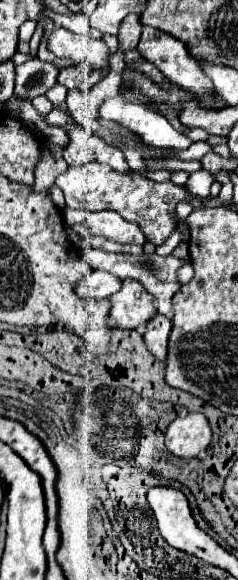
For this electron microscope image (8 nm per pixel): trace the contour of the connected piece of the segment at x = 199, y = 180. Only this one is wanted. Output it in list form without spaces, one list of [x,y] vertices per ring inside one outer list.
[[[197,171],[197,173],[191,173],[187,183],[185,183],[185,189],[191,193],[191,195],[199,195],[199,197],[209,197],[209,187],[213,183],[213,177],[209,171]]]

